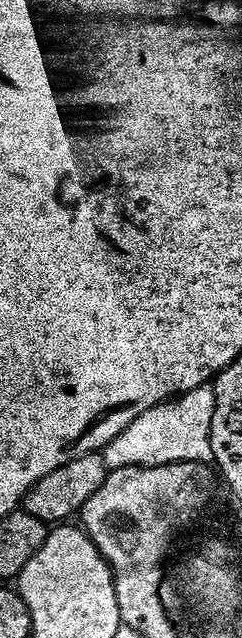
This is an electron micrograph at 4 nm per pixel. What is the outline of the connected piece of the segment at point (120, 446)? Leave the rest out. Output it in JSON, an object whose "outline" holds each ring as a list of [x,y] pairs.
{"outline":[[[207,383],[192,387],[192,391],[180,393],[162,401],[159,405],[148,407],[116,439],[109,441],[100,450],[107,470],[128,467],[129,465],[163,465],[177,461],[204,461],[212,458],[210,424],[214,406],[214,387]]]}

